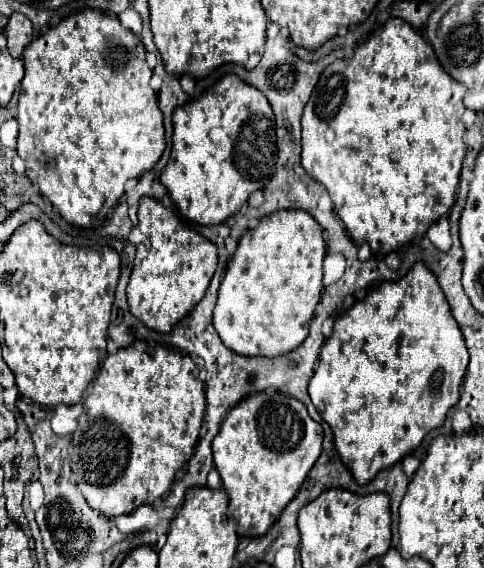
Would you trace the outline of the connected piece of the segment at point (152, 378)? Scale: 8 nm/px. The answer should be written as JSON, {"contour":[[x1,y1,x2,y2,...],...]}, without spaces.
{"contour":[[134,342,134,344,126,346,126,348,120,348,116,354,108,354,106,356,106,360,102,362,102,366,98,370,94,386,92,386,90,394,84,400,84,412,78,418,78,430,74,432,72,448,70,448,70,454,72,454,72,472,76,476,76,484,78,484,80,492,88,500,90,508,102,512,108,518,116,518,120,514,130,514,138,506,154,504,156,500,160,500,160,498,166,496,166,492,172,488,174,480,178,478,176,474,182,472,184,466,188,464,188,460,192,458,194,446,196,446,198,436,200,436,202,418,204,418,204,412,206,412,206,394,204,394,204,384,202,384,202,380,200,380,198,374,200,374,200,370,198,370,196,362,188,354,182,354,180,350,176,350,172,346,166,346,166,344,158,344,158,342]]}

